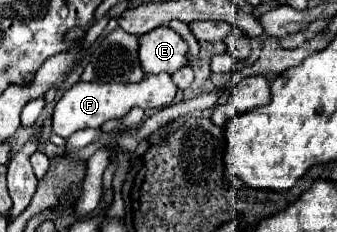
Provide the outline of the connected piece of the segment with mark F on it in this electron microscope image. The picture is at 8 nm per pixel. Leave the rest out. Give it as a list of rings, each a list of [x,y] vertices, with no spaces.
[[[157,74],[143,78],[137,84],[95,84],[95,82],[77,82],[73,88],[65,90],[53,110],[53,132],[61,138],[69,138],[77,130],[99,128],[107,120],[125,116],[133,106],[143,110],[159,110],[173,102],[177,86],[171,82],[169,74]]]

